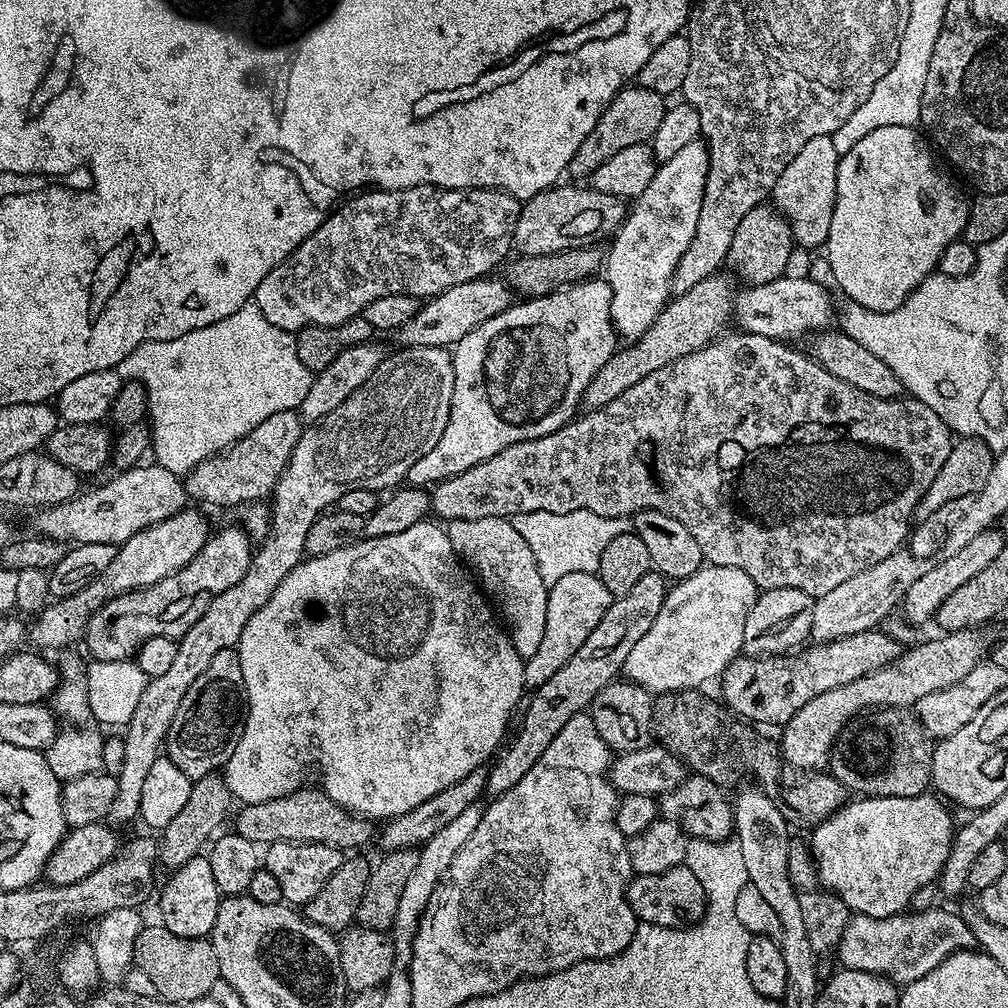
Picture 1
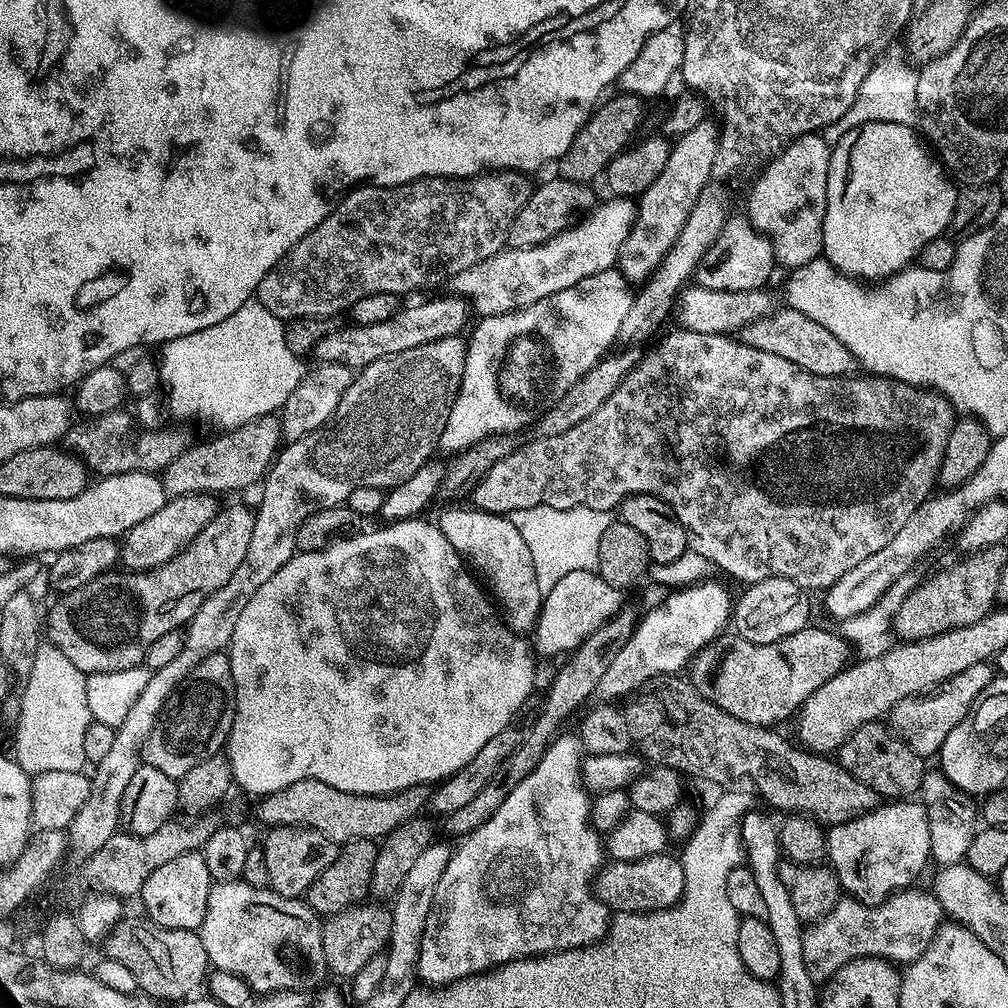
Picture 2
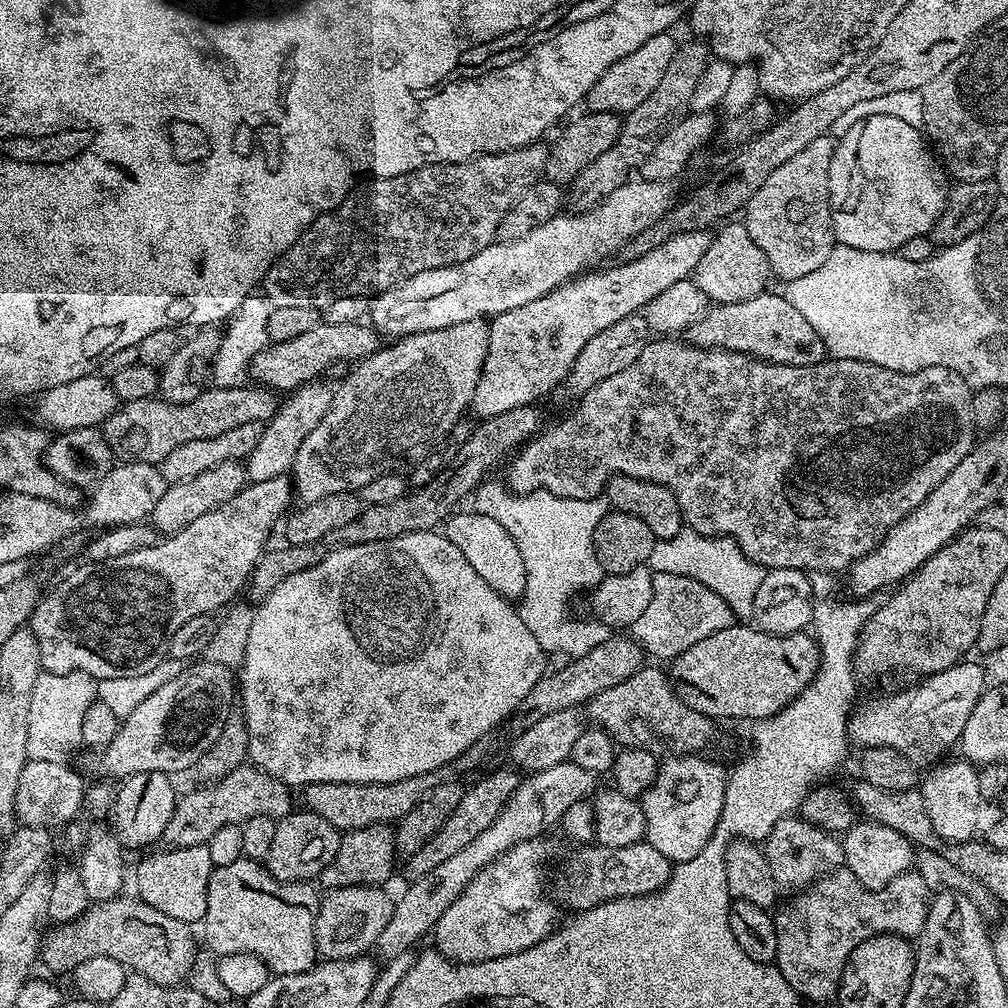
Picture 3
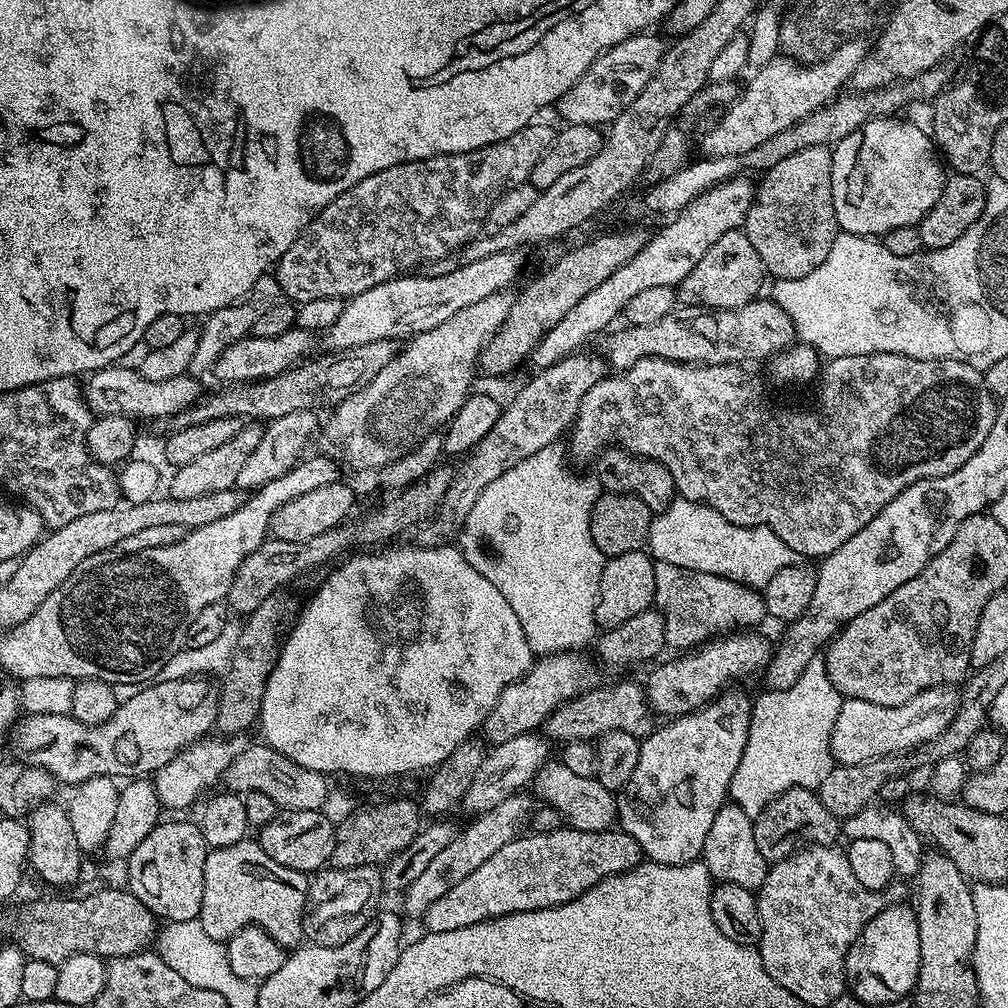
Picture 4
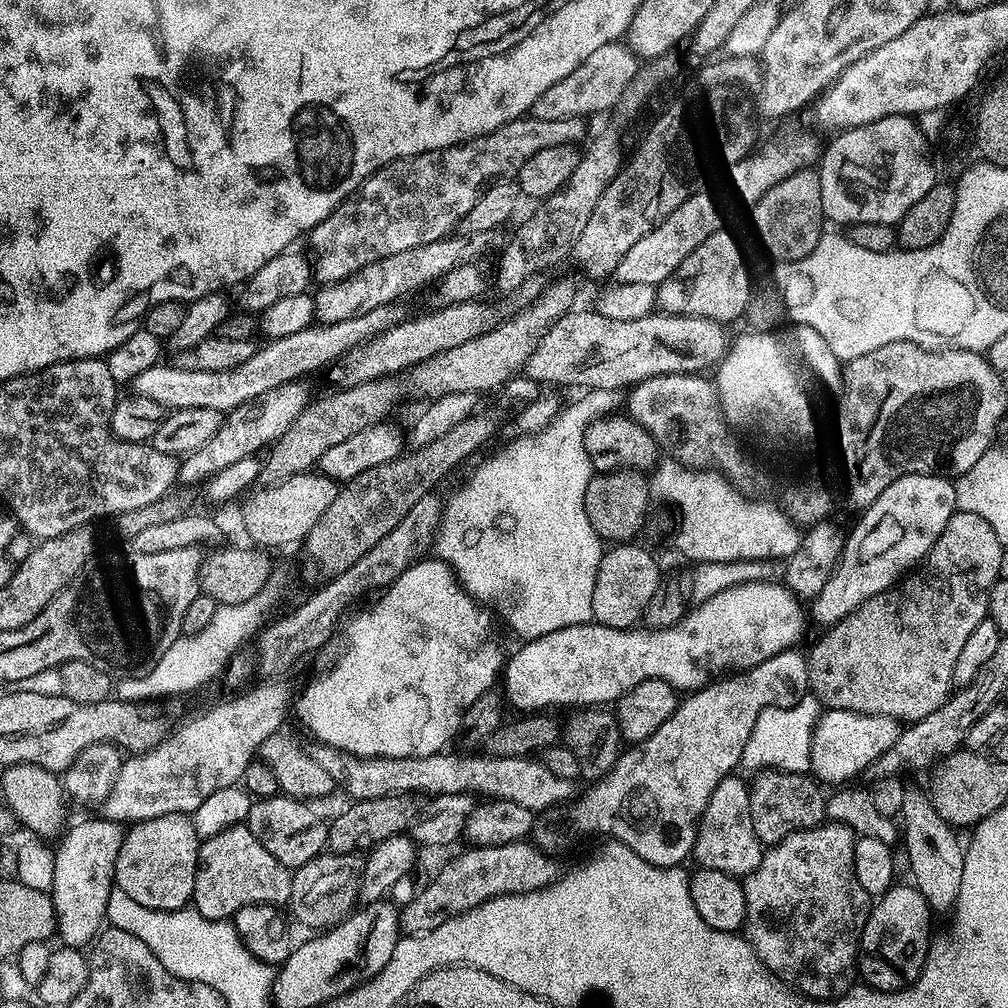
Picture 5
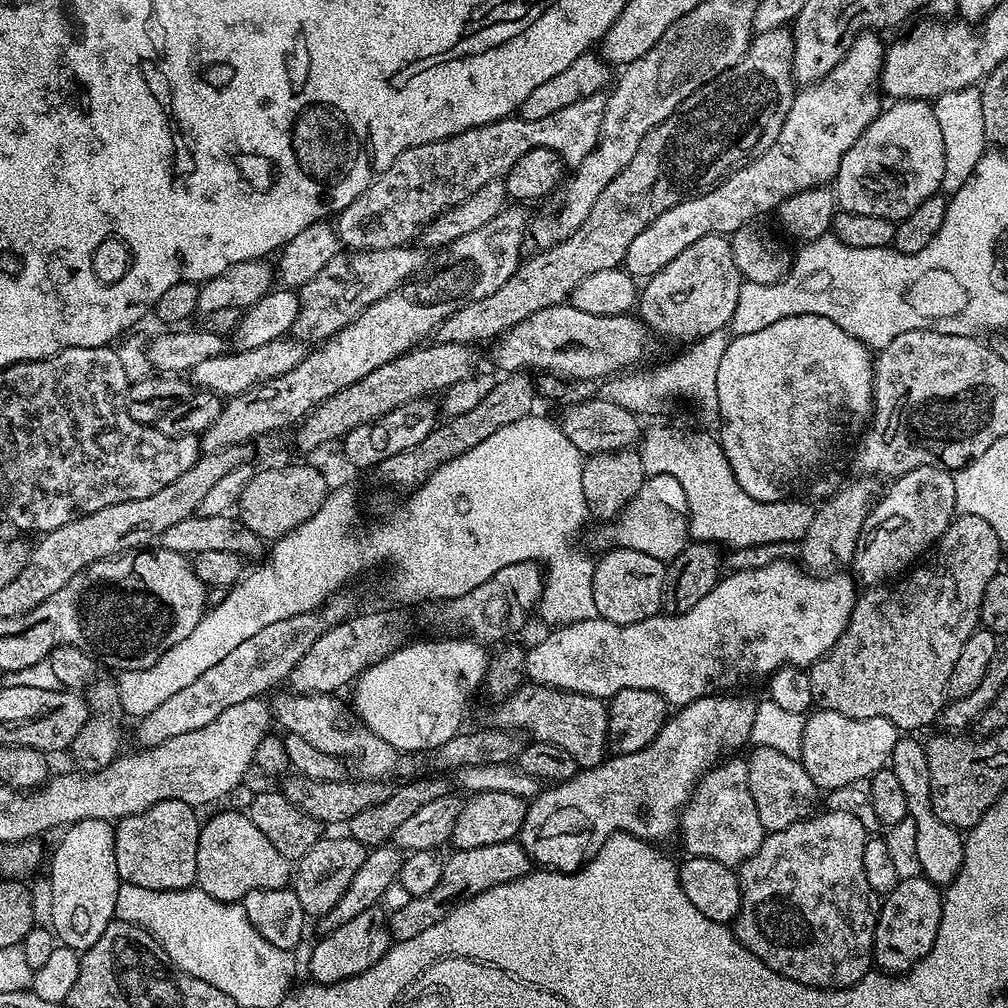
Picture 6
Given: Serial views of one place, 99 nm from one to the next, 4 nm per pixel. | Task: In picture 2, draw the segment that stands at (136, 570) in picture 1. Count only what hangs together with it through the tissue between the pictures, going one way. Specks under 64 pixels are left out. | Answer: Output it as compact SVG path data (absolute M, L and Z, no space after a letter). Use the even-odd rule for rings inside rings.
M199 492L198 494L186 494L165 499L162 510L150 514L146 522L134 526L127 532L122 540L122 564L128 570L143 570L145 568L157 568L170 562L170 558L178 555L187 544L219 514L222 507L221 501L211 492Z

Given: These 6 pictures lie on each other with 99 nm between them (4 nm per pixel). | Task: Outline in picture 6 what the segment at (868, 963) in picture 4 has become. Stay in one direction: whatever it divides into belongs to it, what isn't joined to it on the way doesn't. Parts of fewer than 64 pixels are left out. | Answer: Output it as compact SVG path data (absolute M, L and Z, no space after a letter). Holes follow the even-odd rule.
M919 874L901 879L892 892L883 897L876 914L872 958L879 971L889 974L908 972L934 946L944 909L941 889Z

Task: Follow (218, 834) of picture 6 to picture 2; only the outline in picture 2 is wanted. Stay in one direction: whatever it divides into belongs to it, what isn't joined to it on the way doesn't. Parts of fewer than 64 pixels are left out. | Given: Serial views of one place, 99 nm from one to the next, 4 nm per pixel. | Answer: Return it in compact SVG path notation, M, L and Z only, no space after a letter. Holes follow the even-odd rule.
M244 879L221 880L213 883L206 902L206 918L199 926L202 946L206 946L209 965L218 972L230 972L243 977L253 993L308 992L321 987L330 973L326 954L322 950L321 917L308 904L307 899L283 896L271 888L248 885Z

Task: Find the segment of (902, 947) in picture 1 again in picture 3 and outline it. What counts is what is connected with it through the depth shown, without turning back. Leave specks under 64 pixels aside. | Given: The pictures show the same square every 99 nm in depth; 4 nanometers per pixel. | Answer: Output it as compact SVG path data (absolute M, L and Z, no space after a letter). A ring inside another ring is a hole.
M841 866L835 872L820 877L815 884L797 891L784 905L781 903L775 909L776 921L776 958L774 967L786 978L786 982L809 1005L824 1004L835 1001L836 991L840 988L842 970L854 950L854 946L861 944L866 938L891 934L905 938L915 938L920 935L922 926L926 922L930 890L926 882L915 870L898 874L894 882L882 886L878 890L870 890L854 878L854 874L847 866Z

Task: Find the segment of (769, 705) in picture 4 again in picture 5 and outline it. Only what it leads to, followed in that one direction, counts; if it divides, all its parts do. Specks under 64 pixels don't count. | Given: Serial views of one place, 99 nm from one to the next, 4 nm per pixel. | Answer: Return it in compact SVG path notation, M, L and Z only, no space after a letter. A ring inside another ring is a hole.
M811 694L803 696L789 708L762 710L762 714L758 714L758 722L754 722L754 730L750 730L746 750L742 750L740 768L752 772L751 774L759 774L765 770L807 773L812 767L812 735L821 715L822 705Z

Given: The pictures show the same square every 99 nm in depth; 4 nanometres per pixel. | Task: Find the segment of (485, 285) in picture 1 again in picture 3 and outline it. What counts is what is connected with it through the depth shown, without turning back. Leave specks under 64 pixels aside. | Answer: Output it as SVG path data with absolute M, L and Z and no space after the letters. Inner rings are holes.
M334 322L314 326L307 334L290 338L290 342L269 343L256 354L248 364L247 375L257 385L263 386L277 394L291 394L304 384L319 381L327 368L334 364L344 364L347 360L359 362L373 356L382 346L382 337L371 323Z

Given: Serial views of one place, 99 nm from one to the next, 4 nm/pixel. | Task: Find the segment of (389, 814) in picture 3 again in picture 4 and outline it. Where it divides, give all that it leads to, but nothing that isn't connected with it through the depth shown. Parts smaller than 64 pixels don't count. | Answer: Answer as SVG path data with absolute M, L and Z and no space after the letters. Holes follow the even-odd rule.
M577 650L539 657L525 676L518 682L506 686L506 690L502 690L498 702L494 702L494 710L490 710L483 722L483 739L489 745L495 746L524 732L536 732L559 704L565 704L567 700L573 700L576 696L597 687L597 665L594 660L592 665L591 658L583 656L584 654L583 651Z

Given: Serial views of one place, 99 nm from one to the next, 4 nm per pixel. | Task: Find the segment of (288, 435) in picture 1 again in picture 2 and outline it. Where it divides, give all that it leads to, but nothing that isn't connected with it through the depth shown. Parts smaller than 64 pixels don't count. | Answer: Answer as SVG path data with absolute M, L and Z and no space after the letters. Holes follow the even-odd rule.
M276 414L258 417L248 424L229 427L213 440L193 443L185 452L178 454L160 476L165 497L185 496L199 492L240 492L251 484L259 485L267 476L273 460L282 447L280 417Z

